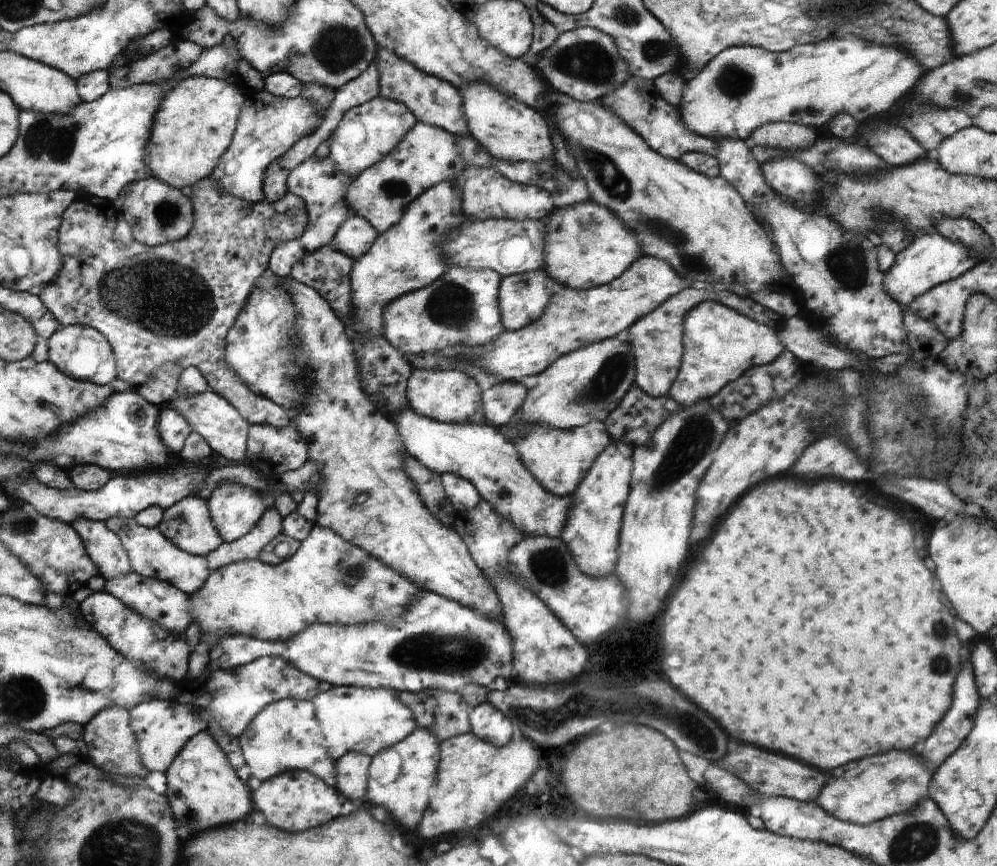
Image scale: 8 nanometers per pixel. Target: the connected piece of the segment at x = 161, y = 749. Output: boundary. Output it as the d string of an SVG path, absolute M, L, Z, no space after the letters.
M153 698L148 702L141 702L134 706L129 714L133 718L133 732L137 736L138 747L140 748L142 762L147 770L165 772L177 759L184 747L196 734L208 731L216 740L218 746L229 758L235 771L244 766L245 758L242 758L242 751L238 737L226 734L217 720L210 717L209 711L194 705L180 703L176 700L162 700Z

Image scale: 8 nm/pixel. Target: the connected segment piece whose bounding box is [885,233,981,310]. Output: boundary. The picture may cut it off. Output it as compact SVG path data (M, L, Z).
M921 234L913 239L904 250L896 253L894 266L885 274L885 286L890 296L905 310L914 298L926 294L934 286L954 281L968 270L973 269L974 262L981 259L961 243L943 238L940 234Z

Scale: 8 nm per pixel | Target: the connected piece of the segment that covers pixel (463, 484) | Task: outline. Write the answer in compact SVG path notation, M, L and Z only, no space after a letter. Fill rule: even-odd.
M442 474L441 484L445 488L445 496L455 512L474 509L474 506L477 506L478 502L482 500L481 496L477 494L477 488L456 474Z

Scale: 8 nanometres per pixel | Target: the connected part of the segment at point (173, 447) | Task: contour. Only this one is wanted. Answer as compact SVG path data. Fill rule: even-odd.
M166 409L158 418L158 432L166 450L170 453L181 453L186 438L193 433L193 430L184 416L178 414L176 410Z

